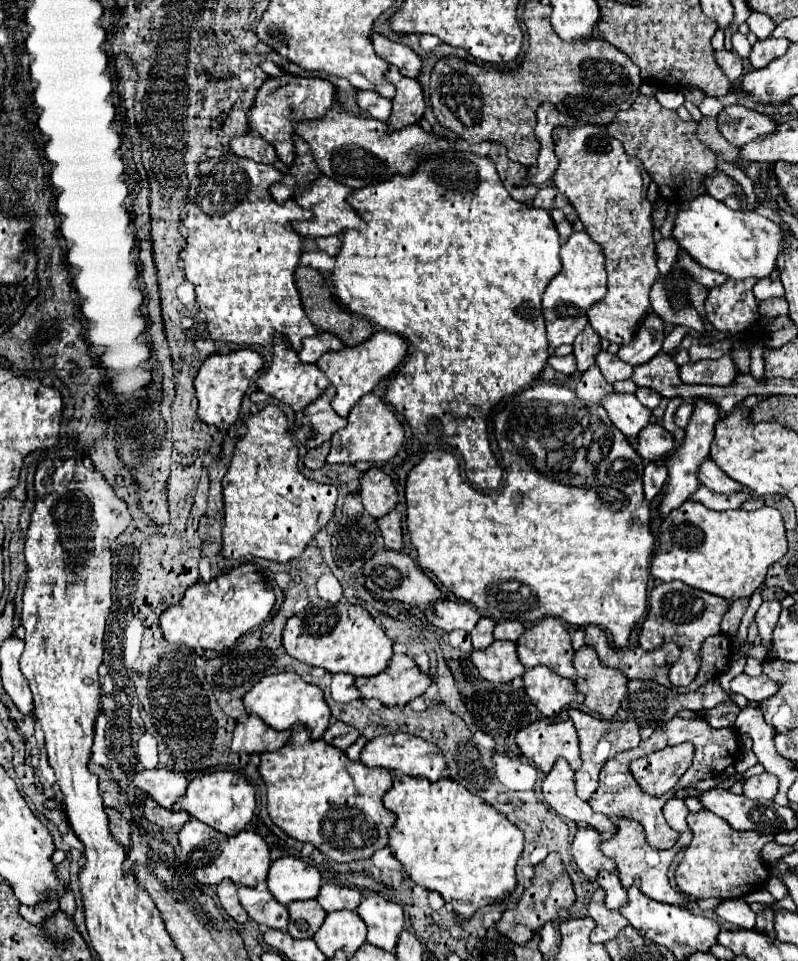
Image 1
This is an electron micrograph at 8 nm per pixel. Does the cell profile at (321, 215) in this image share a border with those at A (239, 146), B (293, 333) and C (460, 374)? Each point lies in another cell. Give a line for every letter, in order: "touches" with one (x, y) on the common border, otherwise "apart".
A: apart
B: touches (301, 220)
C: touches (357, 213)

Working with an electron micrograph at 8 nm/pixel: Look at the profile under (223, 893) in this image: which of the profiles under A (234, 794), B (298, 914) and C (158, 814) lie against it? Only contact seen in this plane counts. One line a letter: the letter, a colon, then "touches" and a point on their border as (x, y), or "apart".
A: apart
B: apart
C: apart

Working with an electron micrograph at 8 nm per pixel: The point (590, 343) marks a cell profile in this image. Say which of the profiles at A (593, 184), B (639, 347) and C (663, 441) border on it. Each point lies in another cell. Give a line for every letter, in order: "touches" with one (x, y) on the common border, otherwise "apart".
A: touches (595, 331)
B: apart
C: apart

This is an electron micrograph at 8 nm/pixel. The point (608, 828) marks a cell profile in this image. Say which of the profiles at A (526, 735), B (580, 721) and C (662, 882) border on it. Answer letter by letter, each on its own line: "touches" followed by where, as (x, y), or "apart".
A: touches (557, 760)
B: touches (576, 791)
C: touches (614, 833)

